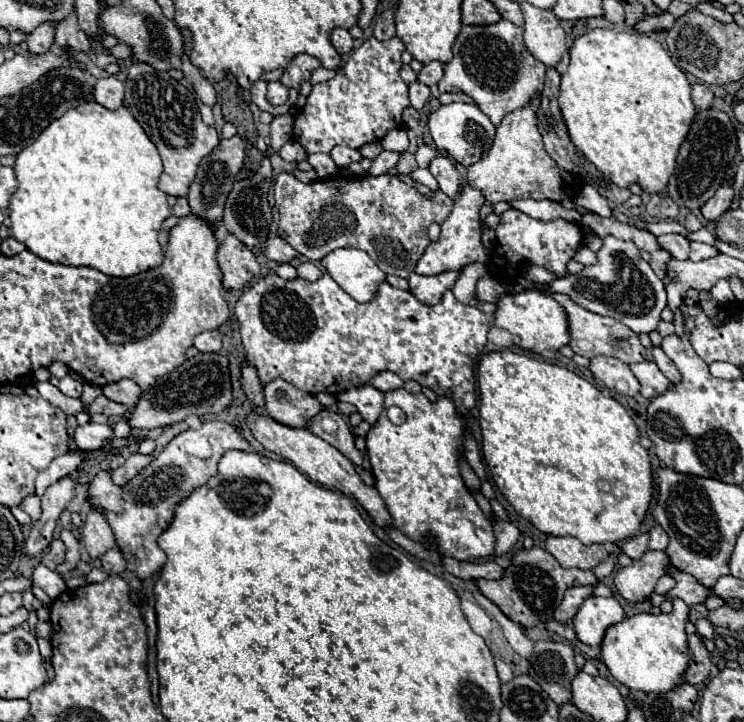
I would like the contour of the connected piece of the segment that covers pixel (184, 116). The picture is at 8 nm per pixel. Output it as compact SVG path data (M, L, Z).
M133 62L125 80L125 106L143 126L145 134L151 138L163 158L159 190L171 196L187 196L199 160L219 144L217 130L203 124L193 92L179 80L171 78L167 72L155 70L145 62Z

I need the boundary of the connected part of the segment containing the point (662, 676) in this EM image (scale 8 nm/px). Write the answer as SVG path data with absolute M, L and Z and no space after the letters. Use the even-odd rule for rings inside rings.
M675 598L673 610L669 614L651 616L653 622L639 624L639 616L631 616L619 624L609 626L601 644L601 658L615 680L631 690L641 692L669 692L683 684L683 674L689 666L689 648L687 648L687 622L689 606Z

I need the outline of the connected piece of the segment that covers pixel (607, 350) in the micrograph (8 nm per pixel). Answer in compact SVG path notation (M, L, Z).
M551 294L551 298L555 298L567 312L569 316L569 332L571 332L571 342L569 346L573 348L575 354L585 356L585 358L593 358L599 354L605 356L613 356L619 358L625 364L635 364L635 362L643 362L645 360L645 348L639 342L639 336L633 334L633 330L629 330L625 324L609 318L609 316L599 316L593 314L581 306L577 306L571 298L565 298L563 294Z

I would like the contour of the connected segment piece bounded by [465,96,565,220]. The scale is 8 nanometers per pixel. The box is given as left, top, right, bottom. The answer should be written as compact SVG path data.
M535 96L529 106L507 114L501 126L497 126L491 150L479 162L467 168L465 184L477 188L485 196L485 204L479 210L481 220L485 220L485 216L491 214L493 206L501 200L565 200L565 180L555 160L547 156L537 130L537 102L541 102L541 96Z

